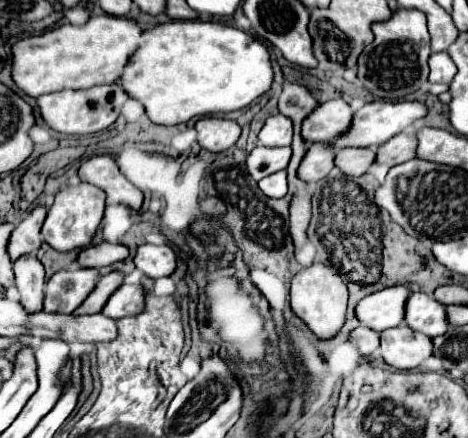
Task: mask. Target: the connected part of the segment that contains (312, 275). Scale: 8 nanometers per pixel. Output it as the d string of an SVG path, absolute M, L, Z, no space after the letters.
M312 264L310 268L298 272L292 278L290 308L314 332L316 338L320 340L334 338L344 326L346 308L348 308L348 290L340 274L336 272L336 268L326 266L326 264Z

